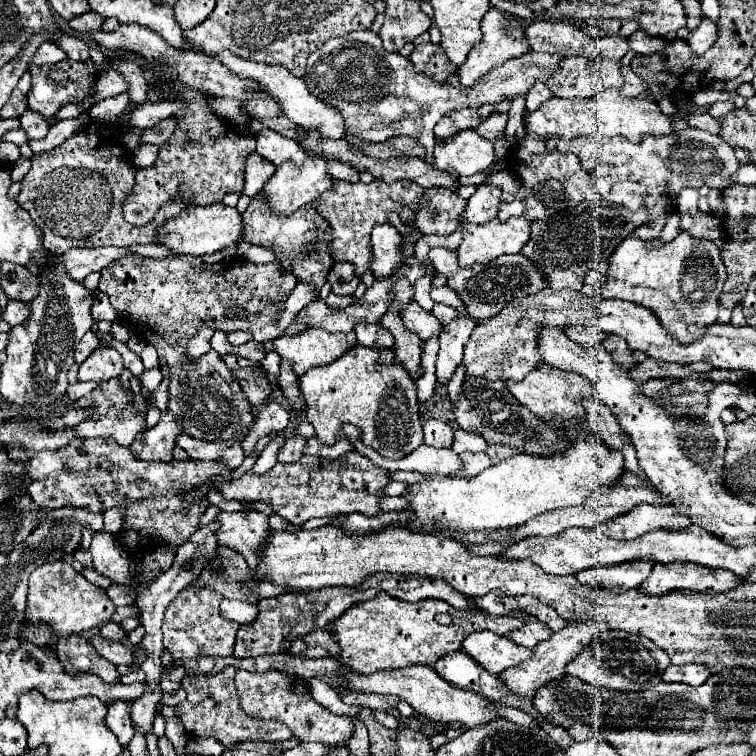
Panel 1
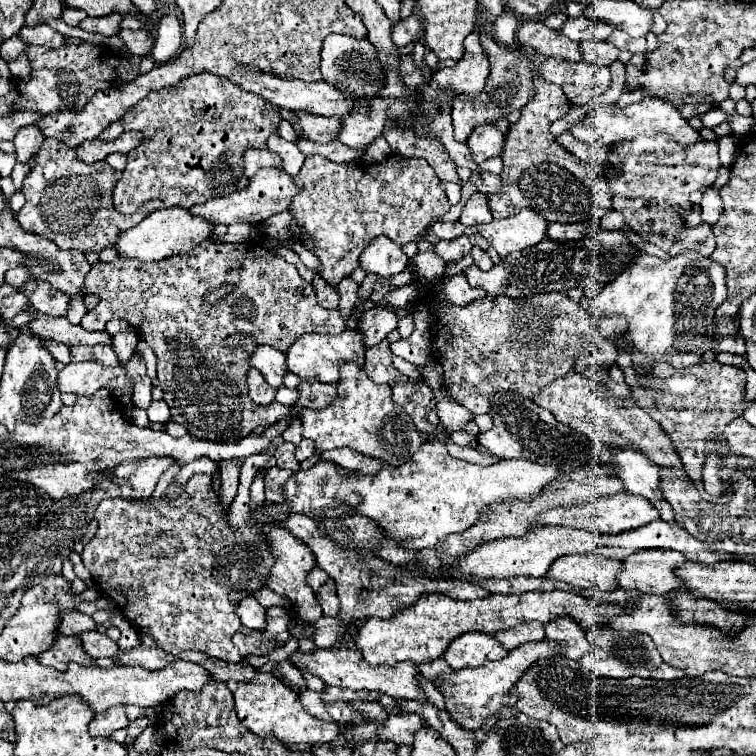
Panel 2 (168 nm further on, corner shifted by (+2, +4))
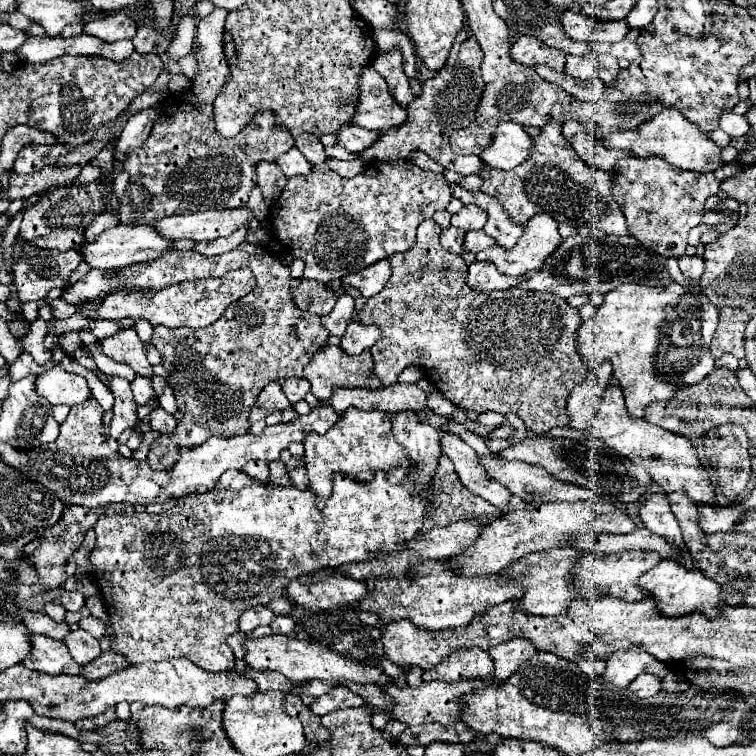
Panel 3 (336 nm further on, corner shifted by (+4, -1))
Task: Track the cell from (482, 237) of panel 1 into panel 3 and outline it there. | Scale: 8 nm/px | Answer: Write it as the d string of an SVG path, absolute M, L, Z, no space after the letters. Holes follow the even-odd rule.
M550 215L530 217L528 225L522 225L522 237L512 249L494 245L484 251L484 259L492 261L500 273L522 275L532 269L540 269L546 257L560 245L558 225Z

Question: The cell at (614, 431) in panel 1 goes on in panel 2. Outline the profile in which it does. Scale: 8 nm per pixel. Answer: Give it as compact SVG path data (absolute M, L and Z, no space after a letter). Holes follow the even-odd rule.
M630 446L624 448L616 448L614 452L616 460L618 460L618 476L624 482L624 488L632 494L638 494L642 498L646 498L658 512L660 518L668 524L674 522L674 512L672 506L664 500L658 482L662 478L662 468L656 464L650 464L650 460L646 460L646 456L642 456L642 452L634 452Z

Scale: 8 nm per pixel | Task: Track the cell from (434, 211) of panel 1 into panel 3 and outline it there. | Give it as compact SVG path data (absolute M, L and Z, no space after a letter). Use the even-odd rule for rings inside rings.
M450 226L442 229L442 233L440 233L440 245L450 253L456 253L456 255L464 253L462 241L464 241L464 229Z

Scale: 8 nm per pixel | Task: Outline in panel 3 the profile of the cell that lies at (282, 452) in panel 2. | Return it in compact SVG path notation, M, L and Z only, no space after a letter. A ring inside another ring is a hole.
M272 461L268 463L270 467L270 483L272 485L288 485L290 483L290 473L286 471L286 465L284 461Z

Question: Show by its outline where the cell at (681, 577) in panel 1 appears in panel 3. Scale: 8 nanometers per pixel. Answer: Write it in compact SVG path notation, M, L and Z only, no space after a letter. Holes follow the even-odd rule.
M628 551L628 553L616 553L616 555L604 555L604 553L592 553L586 555L580 565L576 567L576 577L582 581L584 587L584 597L594 599L594 591L590 591L590 583L596 591L602 595L612 595L620 597L624 601L642 601L644 599L644 589L636 589L636 581L654 565L660 563L660 555L654 551Z

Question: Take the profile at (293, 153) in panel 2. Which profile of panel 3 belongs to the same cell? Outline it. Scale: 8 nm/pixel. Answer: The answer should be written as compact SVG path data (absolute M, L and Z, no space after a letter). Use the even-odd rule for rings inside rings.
M292 147L292 149L286 151L284 155L280 155L280 157L276 159L276 165L282 169L282 173L284 173L286 177L306 175L306 173L312 169L312 165L304 159L304 155L302 155L296 147Z

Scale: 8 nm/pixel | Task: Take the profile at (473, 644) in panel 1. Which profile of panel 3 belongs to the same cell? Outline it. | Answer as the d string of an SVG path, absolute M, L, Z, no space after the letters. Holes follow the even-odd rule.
M458 649L440 661L434 669L424 671L422 679L438 679L438 681L460 681L474 677L490 677L494 675L492 659L484 649Z

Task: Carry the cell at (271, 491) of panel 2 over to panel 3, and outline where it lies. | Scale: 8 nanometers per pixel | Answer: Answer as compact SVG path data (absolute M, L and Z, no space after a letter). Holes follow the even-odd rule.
M250 461L250 463L244 467L244 471L246 471L250 477L254 477L256 481L262 481L262 483L268 483L268 479L270 479L270 471L268 471L268 465L266 465L264 461Z

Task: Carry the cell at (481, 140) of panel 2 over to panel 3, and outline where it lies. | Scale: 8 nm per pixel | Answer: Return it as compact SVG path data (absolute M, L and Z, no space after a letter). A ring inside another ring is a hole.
M504 121L498 125L492 143L480 153L480 157L486 165L492 165L494 169L510 171L528 157L530 147L532 139L524 133L522 125Z

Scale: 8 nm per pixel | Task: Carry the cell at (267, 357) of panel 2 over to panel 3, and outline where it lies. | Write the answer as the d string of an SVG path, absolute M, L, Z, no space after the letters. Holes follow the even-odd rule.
M278 379L278 385L282 387L284 395L290 399L290 403L296 403L300 399L304 399L304 395L310 391L310 383L306 379L284 379L280 381Z

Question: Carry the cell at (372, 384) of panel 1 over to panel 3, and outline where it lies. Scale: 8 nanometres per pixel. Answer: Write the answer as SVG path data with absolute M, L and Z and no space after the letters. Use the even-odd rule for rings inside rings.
M348 409L342 413L342 417L336 421L334 427L328 429L328 433L308 433L302 441L306 449L306 471L310 485L314 493L318 495L318 507L324 507L324 499L328 499L332 491L332 475L336 471L356 479L356 481L370 481L374 479L374 473L382 469L391 483L403 483L407 478L410 461L404 453L404 445L398 445L392 423L386 411L358 411Z

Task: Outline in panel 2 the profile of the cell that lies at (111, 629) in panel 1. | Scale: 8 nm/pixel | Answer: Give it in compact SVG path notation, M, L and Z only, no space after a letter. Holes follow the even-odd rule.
M70 610L70 612L60 612L60 624L58 624L58 630L66 636L78 636L82 632L88 632L88 630L94 630L96 622L82 614L82 612L76 612L76 610Z

